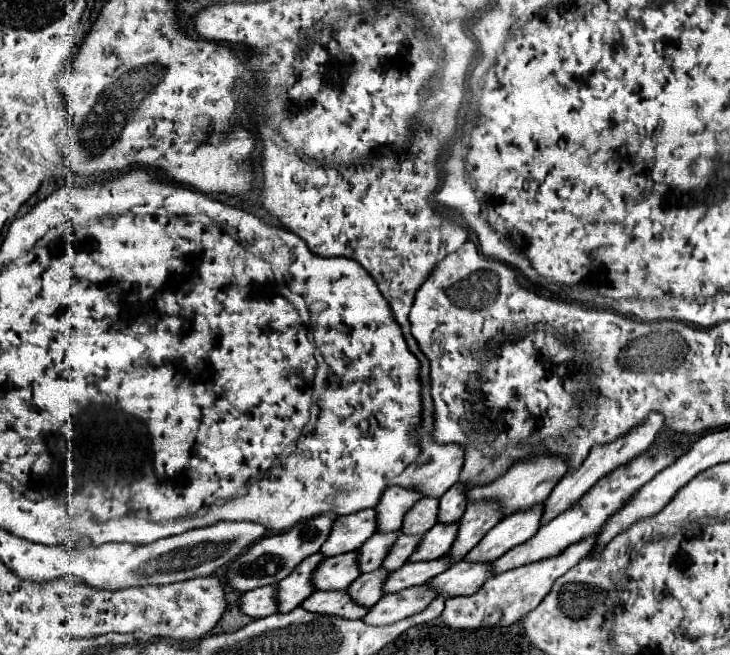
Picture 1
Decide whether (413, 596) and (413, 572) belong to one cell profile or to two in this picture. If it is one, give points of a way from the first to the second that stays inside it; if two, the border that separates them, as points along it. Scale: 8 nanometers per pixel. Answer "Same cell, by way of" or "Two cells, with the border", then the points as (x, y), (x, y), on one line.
Two cells, with the border (385, 593), (398, 593), (398, 591), (403, 591), (408, 587), (429, 584)

